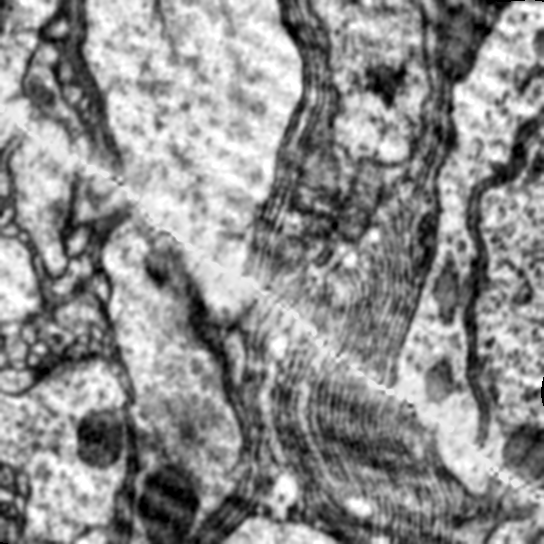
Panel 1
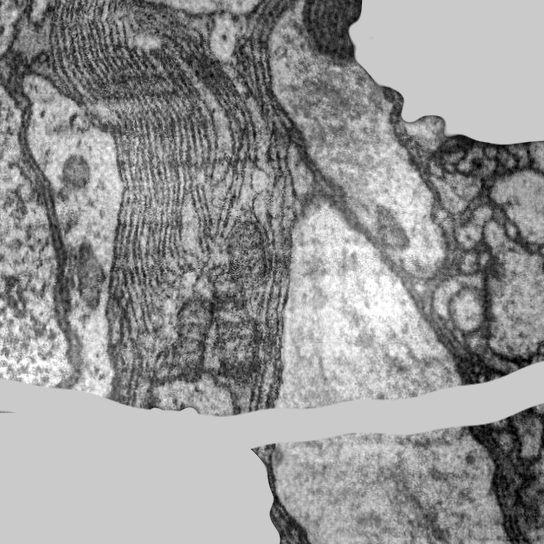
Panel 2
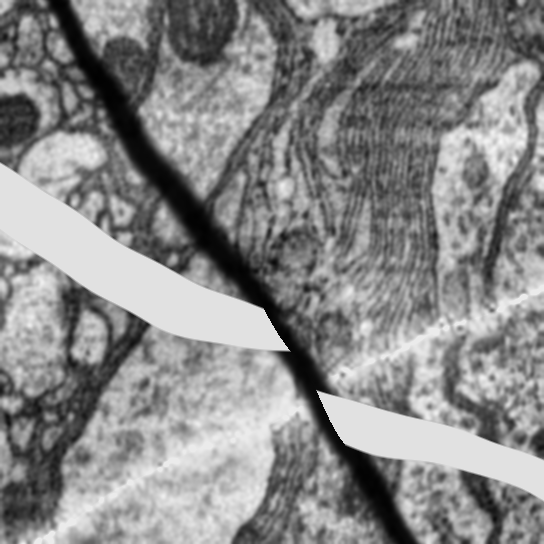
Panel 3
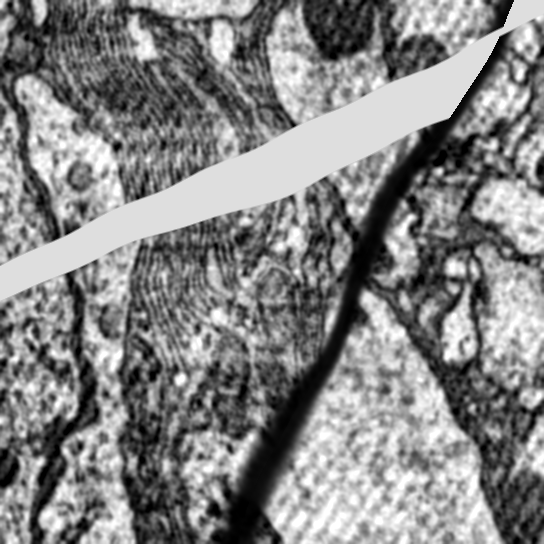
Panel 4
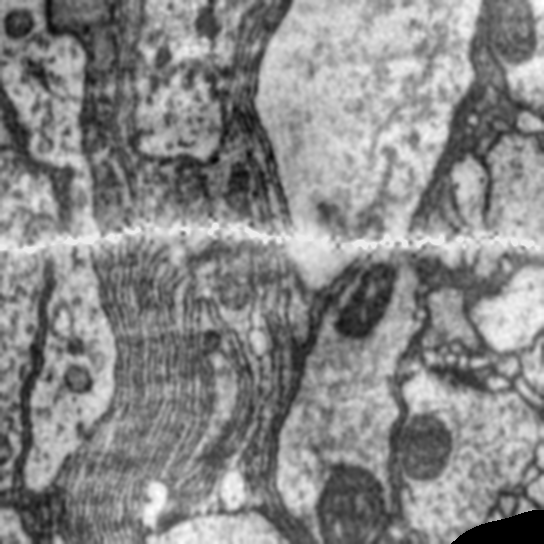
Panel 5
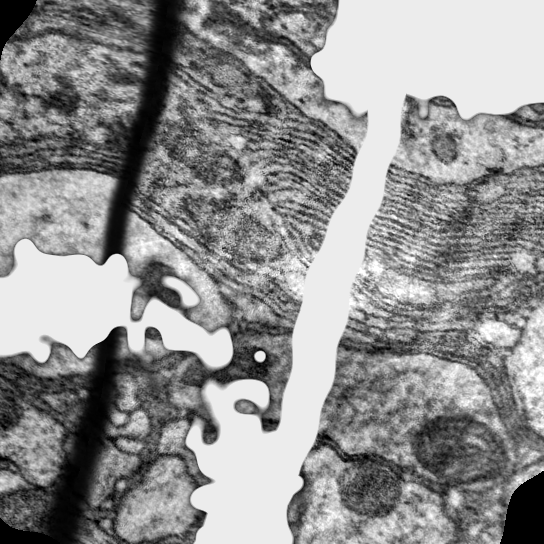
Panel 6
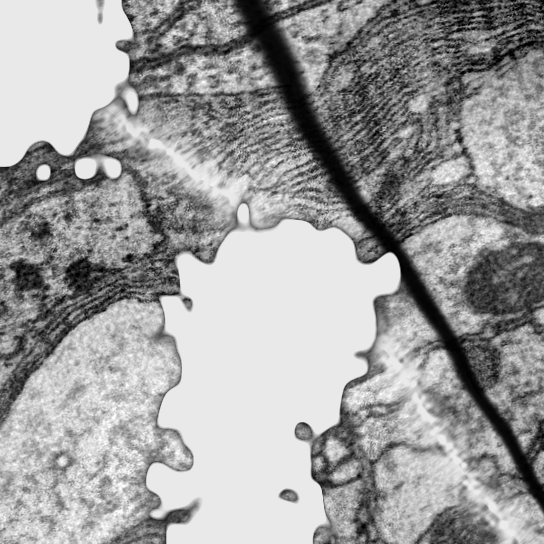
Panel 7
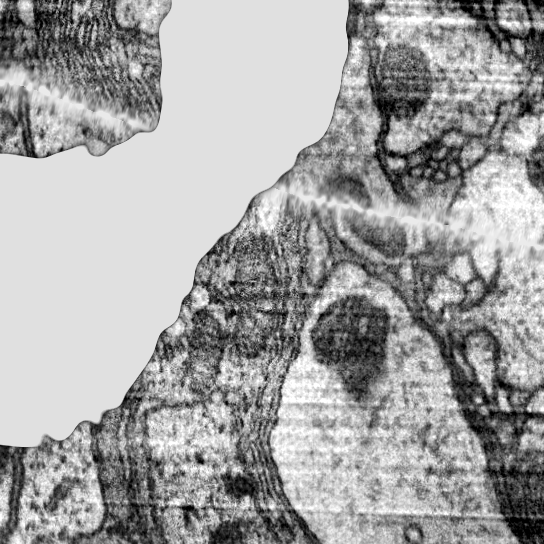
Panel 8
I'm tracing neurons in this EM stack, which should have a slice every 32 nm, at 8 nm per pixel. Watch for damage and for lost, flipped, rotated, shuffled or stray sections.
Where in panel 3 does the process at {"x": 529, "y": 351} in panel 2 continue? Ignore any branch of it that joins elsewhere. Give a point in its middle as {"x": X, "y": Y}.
{"x": 32, "y": 344}

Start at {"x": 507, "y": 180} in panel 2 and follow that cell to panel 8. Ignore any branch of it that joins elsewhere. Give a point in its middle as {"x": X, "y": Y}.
{"x": 499, "y": 201}

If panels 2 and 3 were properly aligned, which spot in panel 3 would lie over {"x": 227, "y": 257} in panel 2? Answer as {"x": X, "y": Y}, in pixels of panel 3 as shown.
{"x": 313, "y": 268}

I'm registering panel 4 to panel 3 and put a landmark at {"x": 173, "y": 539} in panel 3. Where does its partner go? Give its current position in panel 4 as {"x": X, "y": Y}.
{"x": 341, "y": 535}

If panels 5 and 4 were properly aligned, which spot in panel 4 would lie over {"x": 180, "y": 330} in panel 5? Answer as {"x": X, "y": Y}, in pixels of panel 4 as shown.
{"x": 208, "y": 246}

